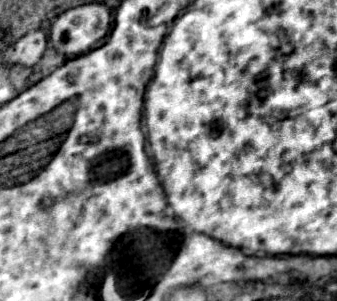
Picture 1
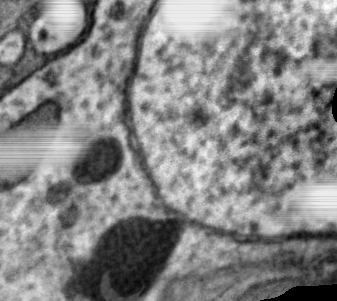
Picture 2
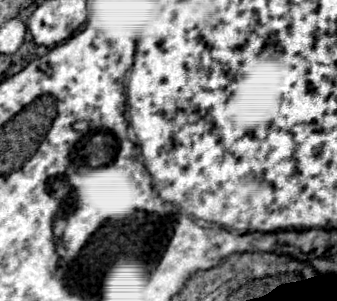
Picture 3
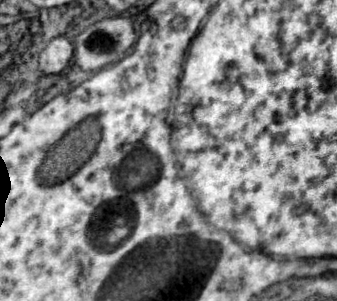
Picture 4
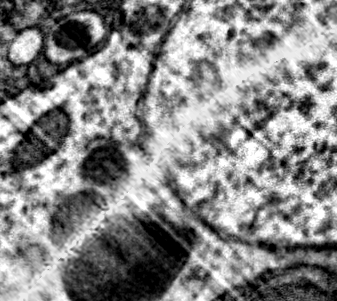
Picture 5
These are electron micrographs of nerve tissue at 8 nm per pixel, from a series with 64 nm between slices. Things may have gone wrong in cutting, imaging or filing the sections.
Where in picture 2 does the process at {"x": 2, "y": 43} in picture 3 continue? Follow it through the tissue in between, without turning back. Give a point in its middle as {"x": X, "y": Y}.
{"x": 9, "y": 50}

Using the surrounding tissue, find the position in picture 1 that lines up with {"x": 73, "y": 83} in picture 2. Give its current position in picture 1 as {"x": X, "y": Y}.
{"x": 91, "y": 85}

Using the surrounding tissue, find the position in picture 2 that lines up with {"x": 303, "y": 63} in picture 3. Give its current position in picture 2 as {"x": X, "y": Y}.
{"x": 304, "y": 69}

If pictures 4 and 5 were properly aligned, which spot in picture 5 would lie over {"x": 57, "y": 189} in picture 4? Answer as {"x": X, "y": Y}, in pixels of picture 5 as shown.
{"x": 22, "y": 181}

